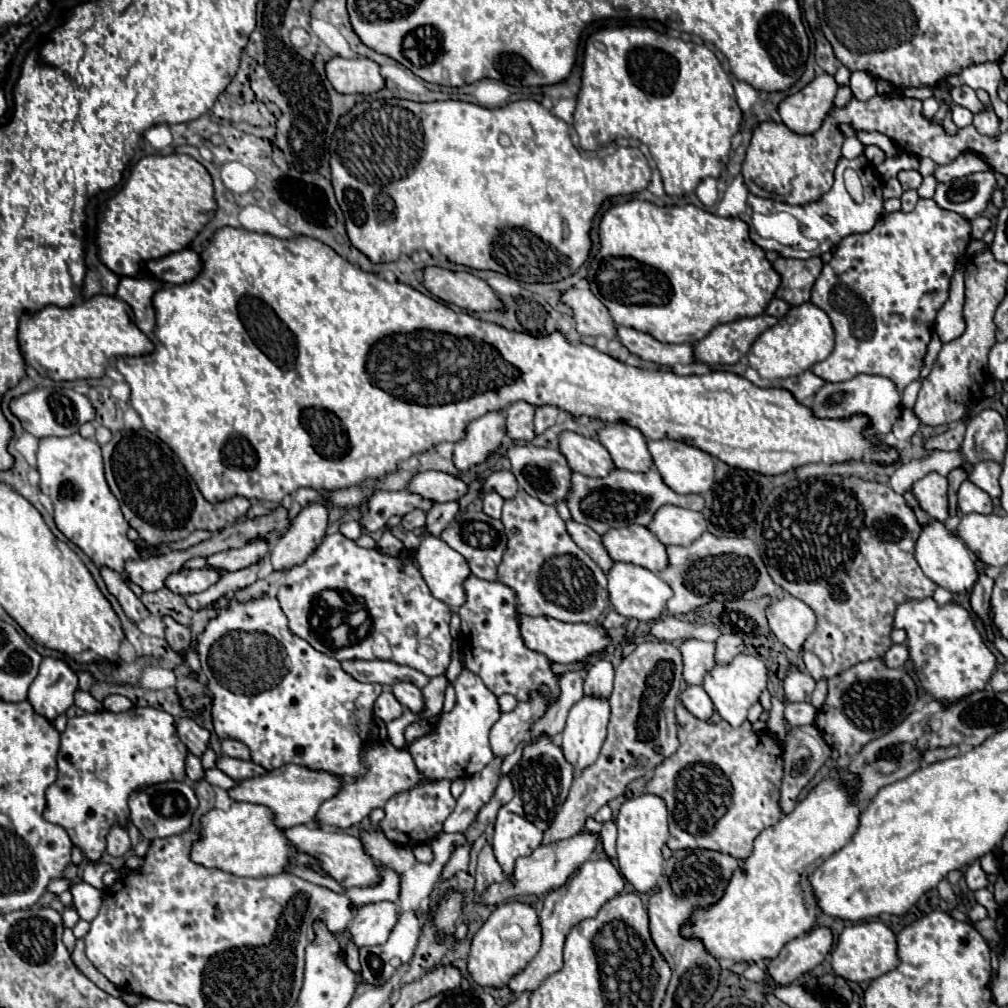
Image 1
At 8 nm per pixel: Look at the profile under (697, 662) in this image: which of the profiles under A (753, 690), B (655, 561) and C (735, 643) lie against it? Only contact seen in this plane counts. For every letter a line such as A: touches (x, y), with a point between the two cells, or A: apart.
A: touches (707, 674)
B: apart
C: touches (713, 654)

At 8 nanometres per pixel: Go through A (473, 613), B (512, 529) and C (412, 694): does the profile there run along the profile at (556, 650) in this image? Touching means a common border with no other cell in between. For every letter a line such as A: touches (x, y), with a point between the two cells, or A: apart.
A: touches (527, 645)
B: touches (559, 619)
C: apart

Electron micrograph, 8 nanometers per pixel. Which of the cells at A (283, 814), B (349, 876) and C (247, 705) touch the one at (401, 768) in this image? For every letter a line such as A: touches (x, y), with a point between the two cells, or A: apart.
A: touches (328, 799)
B: touches (328, 827)
C: touches (365, 762)

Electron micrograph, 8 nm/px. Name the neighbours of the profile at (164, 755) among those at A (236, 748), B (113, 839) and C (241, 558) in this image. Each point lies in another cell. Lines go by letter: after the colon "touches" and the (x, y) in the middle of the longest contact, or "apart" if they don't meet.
A: apart
B: touches (110, 830)
C: apart

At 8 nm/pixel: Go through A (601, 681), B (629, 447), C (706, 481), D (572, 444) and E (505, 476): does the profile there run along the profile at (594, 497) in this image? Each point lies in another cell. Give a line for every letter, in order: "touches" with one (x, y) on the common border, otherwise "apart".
A: apart
B: touches (633, 471)
C: touches (671, 487)
D: touches (593, 477)
E: apart

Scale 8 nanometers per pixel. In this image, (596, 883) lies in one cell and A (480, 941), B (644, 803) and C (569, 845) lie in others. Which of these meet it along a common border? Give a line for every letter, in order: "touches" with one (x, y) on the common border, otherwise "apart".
A: touches (536, 952)
B: touches (620, 873)
C: touches (568, 878)

